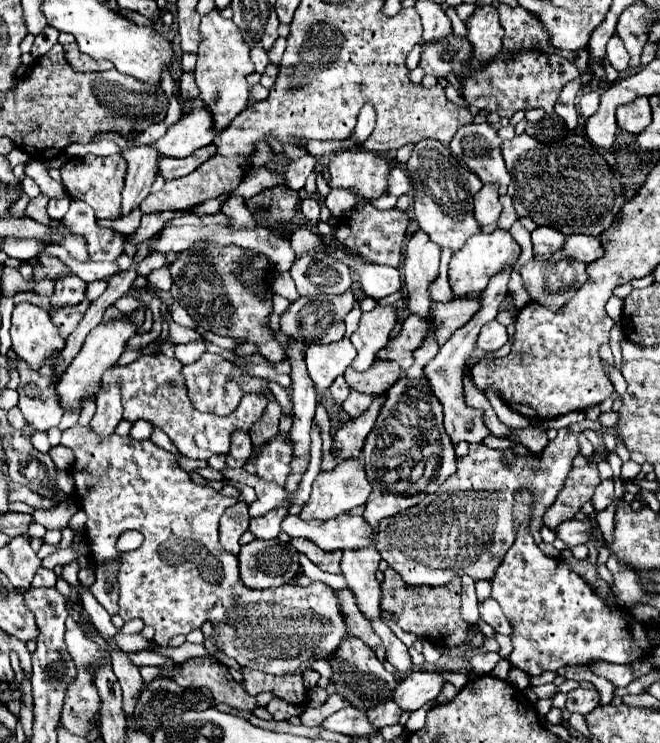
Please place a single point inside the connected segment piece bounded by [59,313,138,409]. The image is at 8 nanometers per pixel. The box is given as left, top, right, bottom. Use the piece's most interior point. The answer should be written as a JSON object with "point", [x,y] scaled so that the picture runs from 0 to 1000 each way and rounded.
{"point":[158,463]}

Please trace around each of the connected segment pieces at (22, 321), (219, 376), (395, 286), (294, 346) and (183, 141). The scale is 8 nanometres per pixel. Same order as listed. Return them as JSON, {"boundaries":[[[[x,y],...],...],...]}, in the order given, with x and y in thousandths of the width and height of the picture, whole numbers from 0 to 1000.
{"boundaries":[[[[23,410],[17,435],[20,472],[50,497],[68,491],[80,472],[98,467],[98,456],[89,451],[89,440],[77,435],[74,421],[56,410]]],[[[317,472],[308,475],[305,483],[298,483],[295,489],[277,491],[274,499],[277,499],[277,507],[283,513],[283,532],[286,532],[289,542],[292,542],[292,548],[298,553],[326,556],[326,559],[344,559],[350,553],[350,540],[362,540],[371,529],[405,521],[402,510],[383,507],[374,499],[374,491],[344,486],[335,478],[323,478]]],[[[495,332],[495,338],[508,349],[514,349],[514,351],[532,357],[532,359],[538,359],[547,367],[547,386],[550,386],[550,394],[556,400],[574,405],[574,402],[580,402],[580,400],[586,400],[592,394],[608,392],[611,381],[608,381],[608,376],[602,370],[602,362],[580,359],[580,357],[565,357],[565,354],[553,354],[550,349],[544,349],[538,343],[529,343],[523,335]]],[[[438,456],[435,480],[441,483],[441,510],[444,510],[444,575],[441,575],[441,591],[447,594],[447,620],[441,623],[444,634],[432,650],[432,658],[438,664],[450,661],[453,647],[465,631],[468,623],[468,580],[474,572],[474,559],[480,548],[480,529],[471,515],[471,507],[462,494],[462,464],[453,459]]],[[[295,147],[271,160],[250,184],[232,192],[232,198],[244,211],[280,211],[289,209],[289,203],[323,192],[326,182],[320,149]]]]}

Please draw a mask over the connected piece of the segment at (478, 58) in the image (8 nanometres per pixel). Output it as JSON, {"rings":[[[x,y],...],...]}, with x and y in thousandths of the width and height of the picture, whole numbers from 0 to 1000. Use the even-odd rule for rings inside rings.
{"rings":[[[723,7],[717,20],[705,28],[708,50],[717,66],[717,85],[720,90],[735,87],[759,69],[762,36],[756,31],[753,12],[747,7]]]}

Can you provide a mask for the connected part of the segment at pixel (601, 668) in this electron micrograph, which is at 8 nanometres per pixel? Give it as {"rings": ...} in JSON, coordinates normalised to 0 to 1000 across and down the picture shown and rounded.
{"rings":[[[898,892],[895,903],[908,911],[917,911],[932,925],[950,925],[959,917],[959,906],[953,895],[923,895],[923,892]]]}

